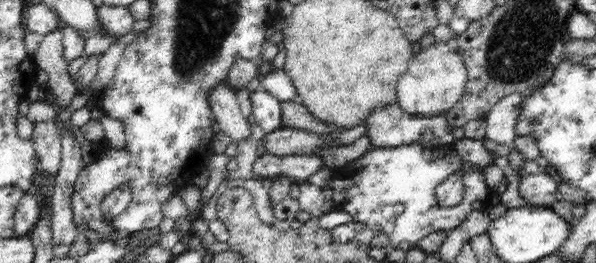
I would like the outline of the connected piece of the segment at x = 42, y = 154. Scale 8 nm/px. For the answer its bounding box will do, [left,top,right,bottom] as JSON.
[30,122,62,176]

